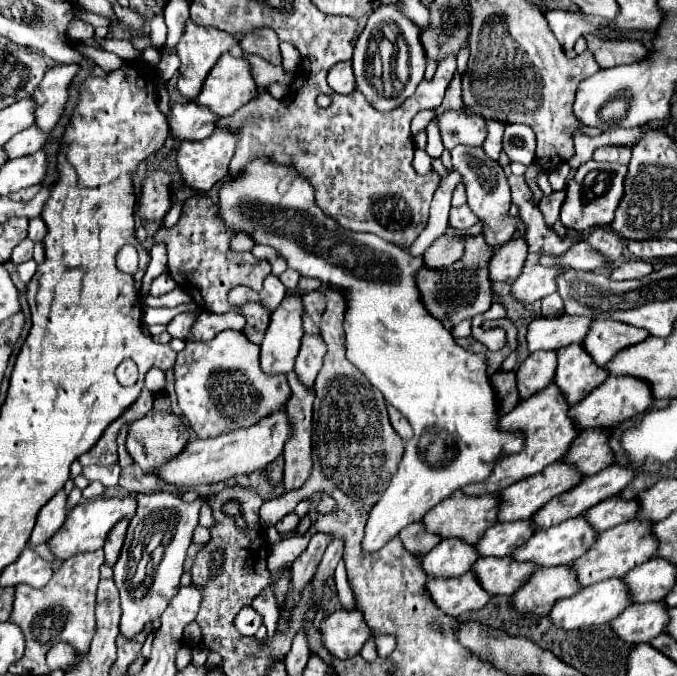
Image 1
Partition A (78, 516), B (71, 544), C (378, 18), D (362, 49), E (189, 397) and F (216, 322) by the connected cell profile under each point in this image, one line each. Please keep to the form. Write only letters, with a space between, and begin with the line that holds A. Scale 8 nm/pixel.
A B
C D
E
F

